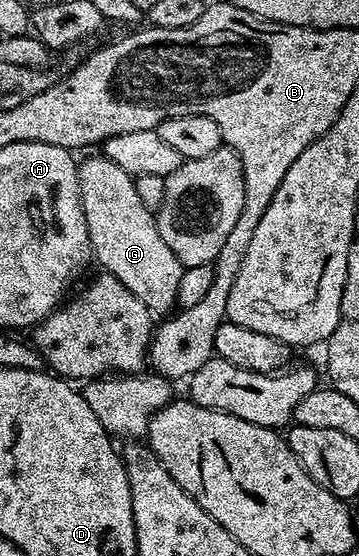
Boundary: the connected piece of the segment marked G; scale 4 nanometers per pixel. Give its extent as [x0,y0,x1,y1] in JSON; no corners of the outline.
[78,155,185,315]

